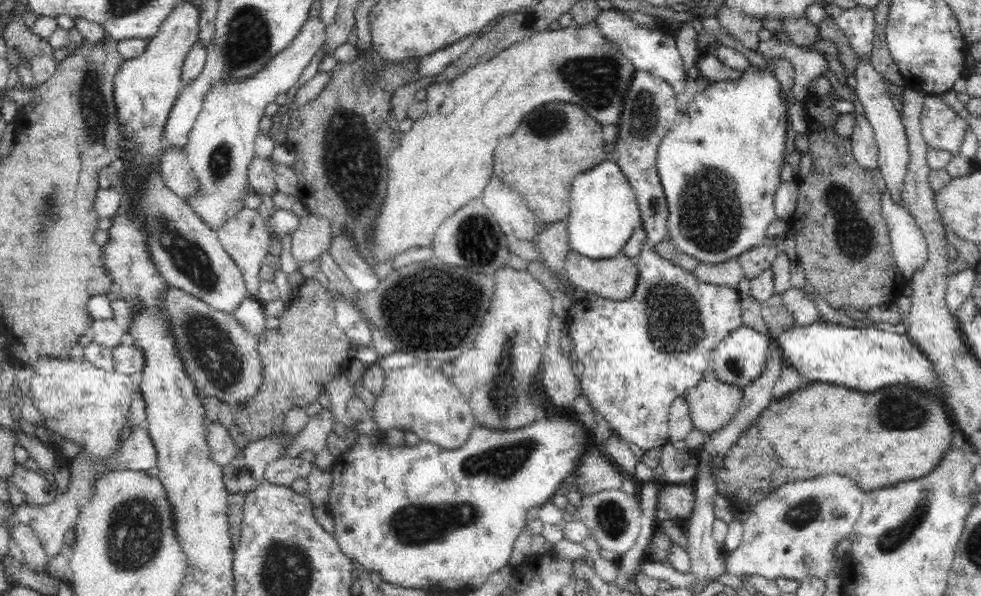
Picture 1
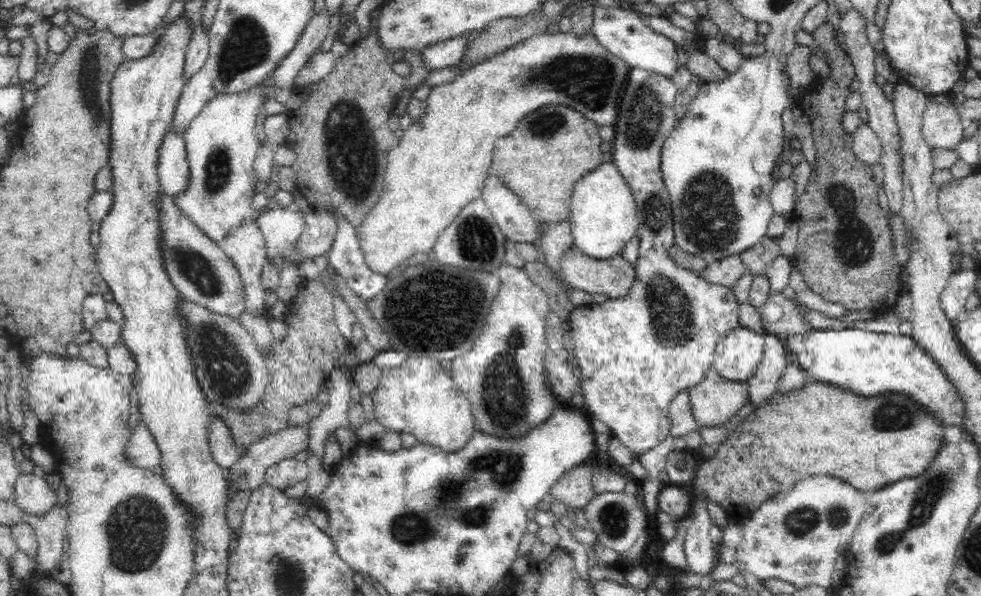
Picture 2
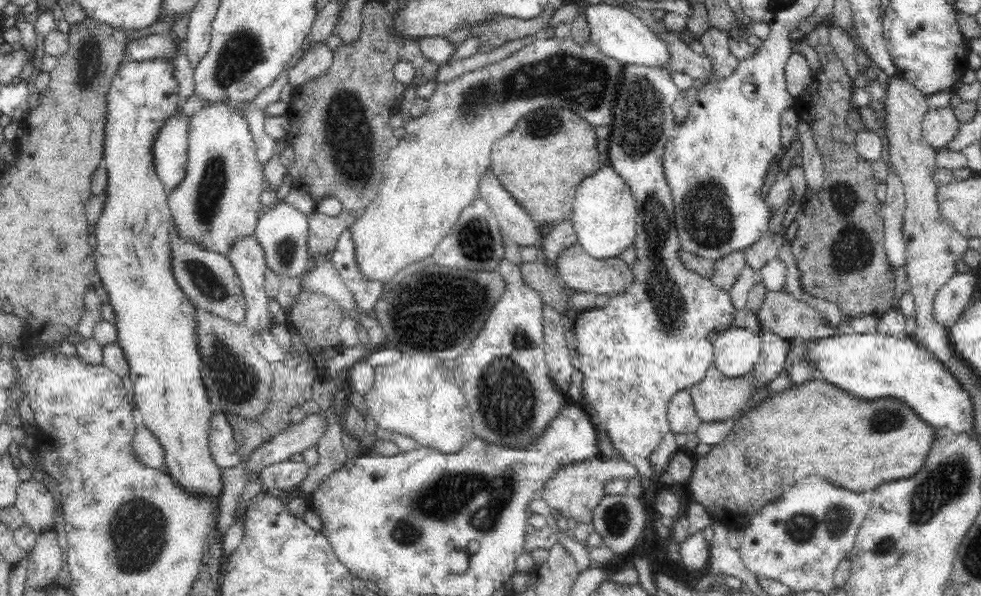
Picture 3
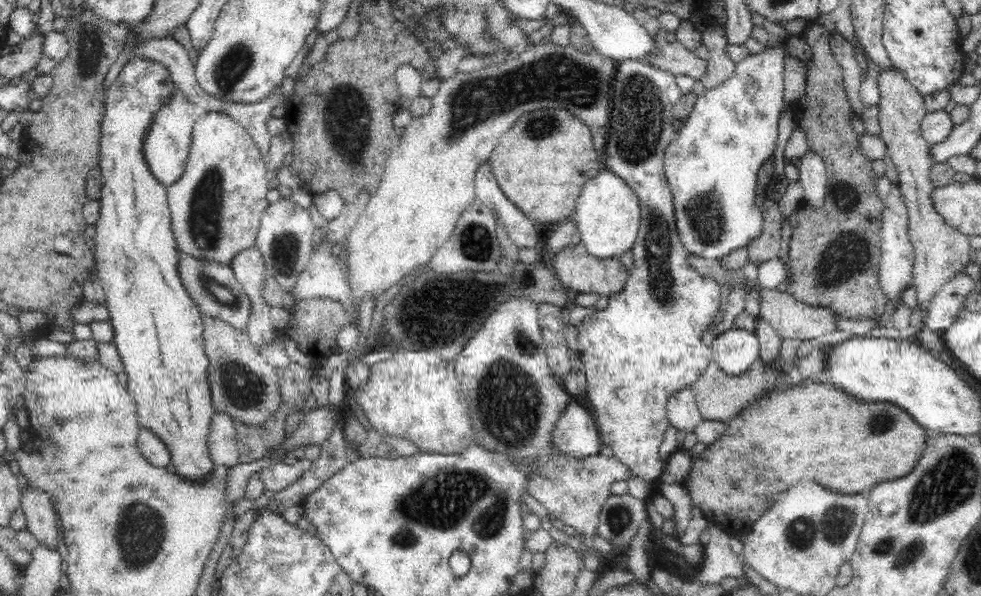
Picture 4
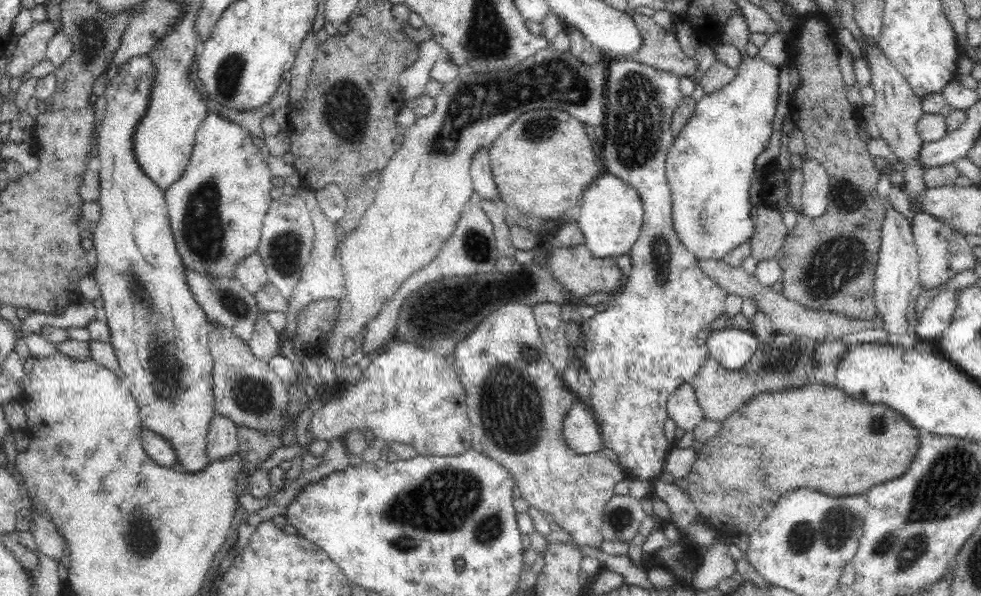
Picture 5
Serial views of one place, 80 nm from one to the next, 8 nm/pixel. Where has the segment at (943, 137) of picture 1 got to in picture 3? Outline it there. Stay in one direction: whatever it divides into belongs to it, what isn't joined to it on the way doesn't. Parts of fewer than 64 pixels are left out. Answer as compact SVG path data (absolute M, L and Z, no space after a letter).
M949 107L929 109L921 121L921 133L924 140L938 150L956 136L958 126L960 123Z

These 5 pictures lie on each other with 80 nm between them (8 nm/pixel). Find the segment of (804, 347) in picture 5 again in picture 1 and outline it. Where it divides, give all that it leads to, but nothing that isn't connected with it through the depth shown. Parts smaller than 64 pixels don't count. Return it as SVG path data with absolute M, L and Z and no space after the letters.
M708 368L702 380L684 394L694 429L705 435L726 426L743 401L743 389L726 384Z

